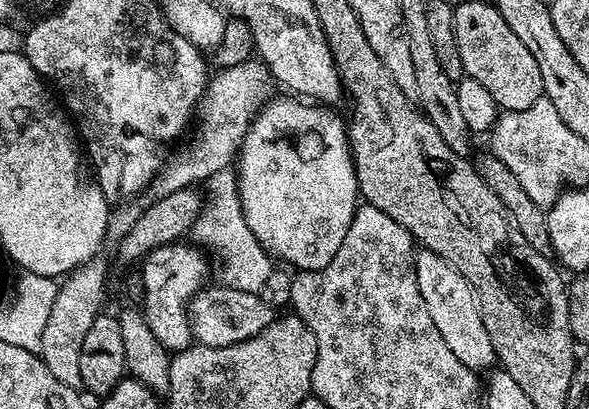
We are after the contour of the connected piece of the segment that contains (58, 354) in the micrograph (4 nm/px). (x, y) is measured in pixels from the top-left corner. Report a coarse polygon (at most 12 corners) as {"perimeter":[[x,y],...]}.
{"perimeter":[[97,254],[59,281],[42,335],[50,374],[81,387],[82,342],[101,315]]}

